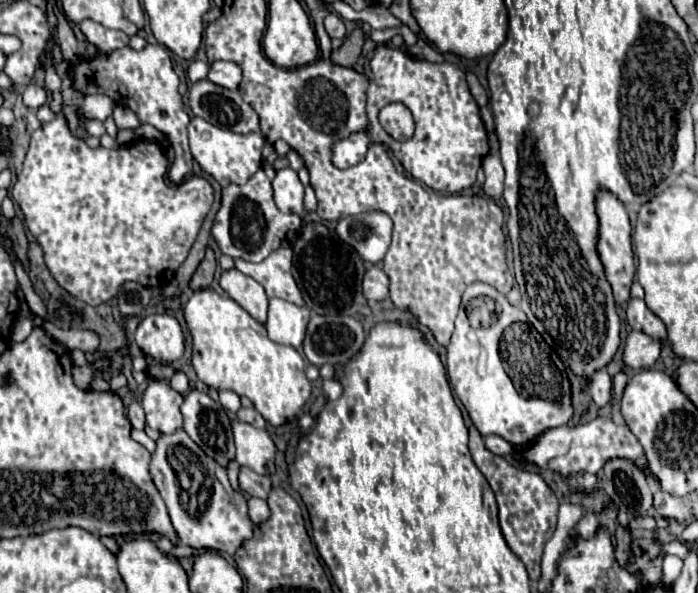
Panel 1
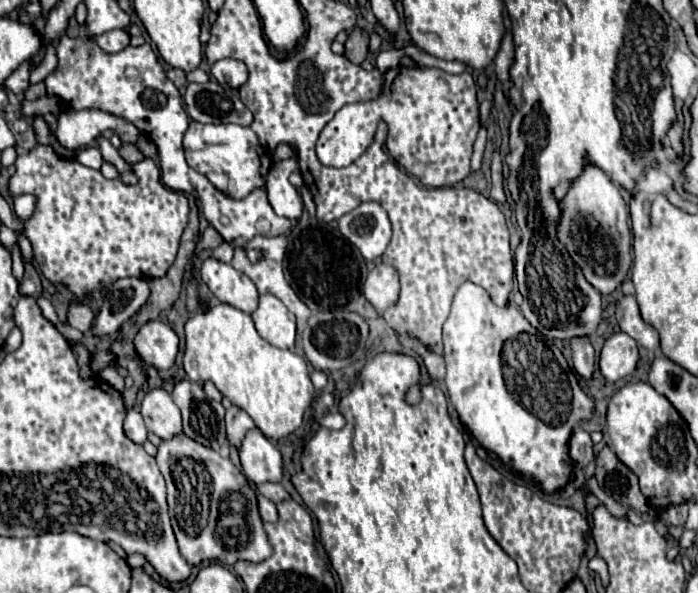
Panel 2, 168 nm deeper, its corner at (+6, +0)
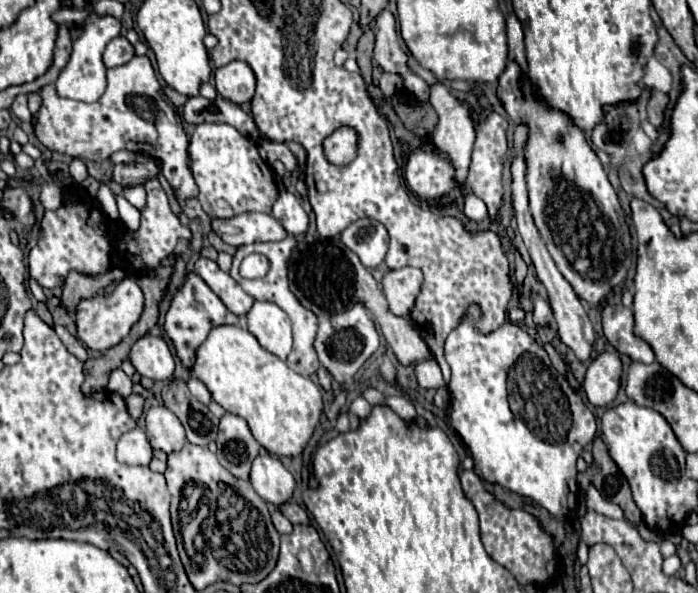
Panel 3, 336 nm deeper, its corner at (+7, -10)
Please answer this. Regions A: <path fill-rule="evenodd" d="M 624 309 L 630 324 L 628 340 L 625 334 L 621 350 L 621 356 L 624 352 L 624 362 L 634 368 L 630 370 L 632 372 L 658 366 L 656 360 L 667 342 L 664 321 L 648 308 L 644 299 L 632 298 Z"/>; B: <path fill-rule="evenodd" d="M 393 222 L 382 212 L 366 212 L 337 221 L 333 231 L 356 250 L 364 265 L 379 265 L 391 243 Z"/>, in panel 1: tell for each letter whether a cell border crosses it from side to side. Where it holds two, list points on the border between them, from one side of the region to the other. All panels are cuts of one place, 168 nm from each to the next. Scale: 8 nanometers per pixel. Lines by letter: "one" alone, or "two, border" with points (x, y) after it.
A: two, border (630, 330), (643, 331), (656, 337), (664, 344)
B: one

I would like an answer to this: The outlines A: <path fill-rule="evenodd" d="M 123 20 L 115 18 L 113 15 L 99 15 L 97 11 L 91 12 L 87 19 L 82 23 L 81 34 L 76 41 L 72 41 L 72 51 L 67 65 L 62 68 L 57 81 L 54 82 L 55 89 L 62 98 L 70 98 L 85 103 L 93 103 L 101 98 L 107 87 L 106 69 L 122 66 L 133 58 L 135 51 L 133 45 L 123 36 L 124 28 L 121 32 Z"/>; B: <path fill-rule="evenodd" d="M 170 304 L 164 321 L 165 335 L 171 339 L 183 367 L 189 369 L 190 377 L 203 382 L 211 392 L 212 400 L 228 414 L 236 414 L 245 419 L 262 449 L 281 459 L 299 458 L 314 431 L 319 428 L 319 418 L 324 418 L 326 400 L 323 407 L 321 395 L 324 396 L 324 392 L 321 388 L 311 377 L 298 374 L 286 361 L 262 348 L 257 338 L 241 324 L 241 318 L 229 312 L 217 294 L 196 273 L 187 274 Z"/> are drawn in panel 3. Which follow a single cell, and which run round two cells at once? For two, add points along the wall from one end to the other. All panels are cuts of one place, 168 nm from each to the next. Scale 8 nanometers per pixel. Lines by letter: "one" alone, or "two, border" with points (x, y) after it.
A: two, border (121, 35), (113, 37), (104, 46), (101, 58), (106, 68)
B: two, border (240, 324), (223, 323), (214, 326), (195, 350), (193, 362), (187, 368)

